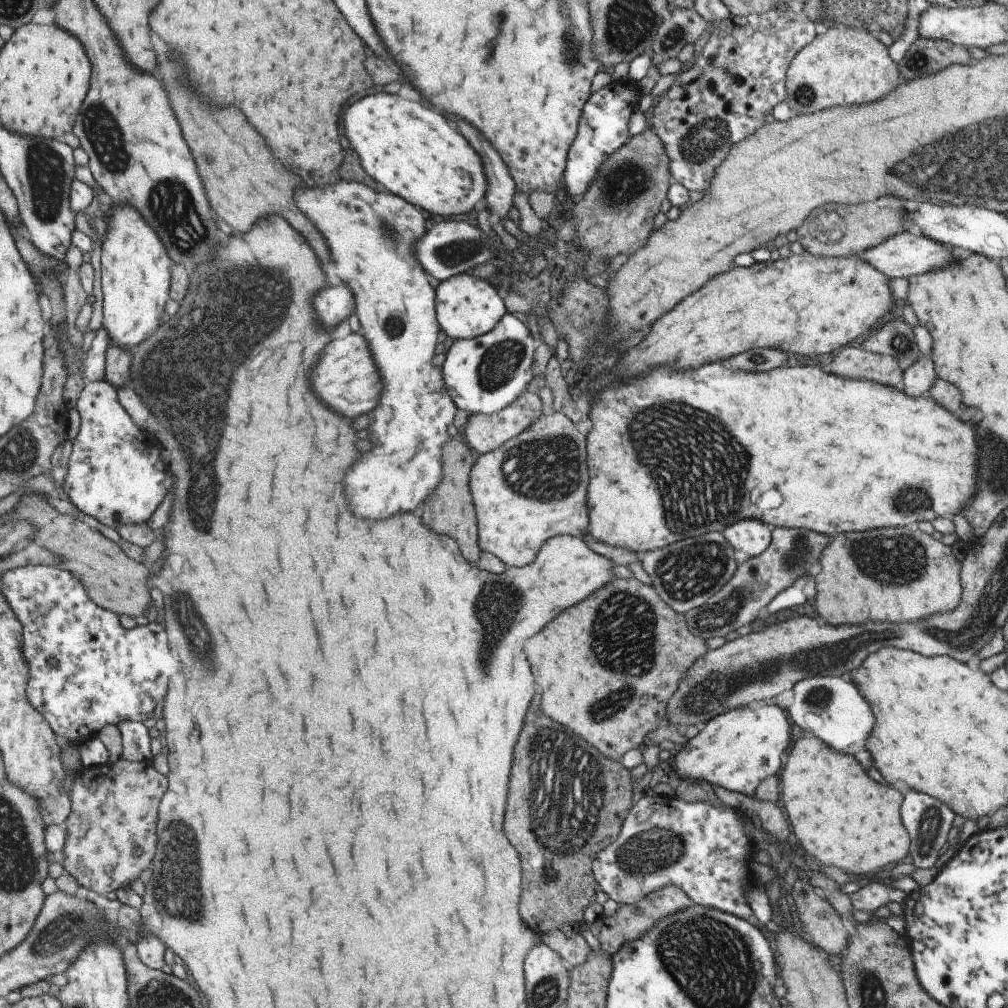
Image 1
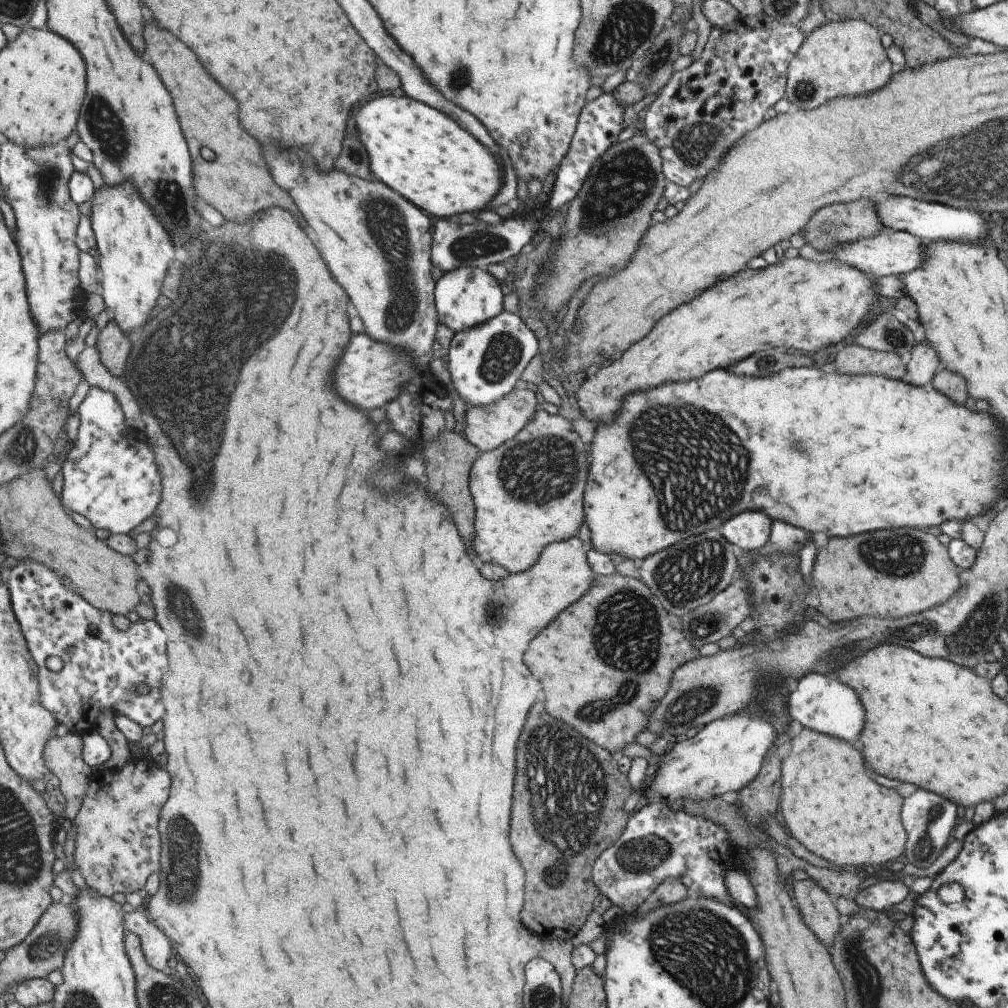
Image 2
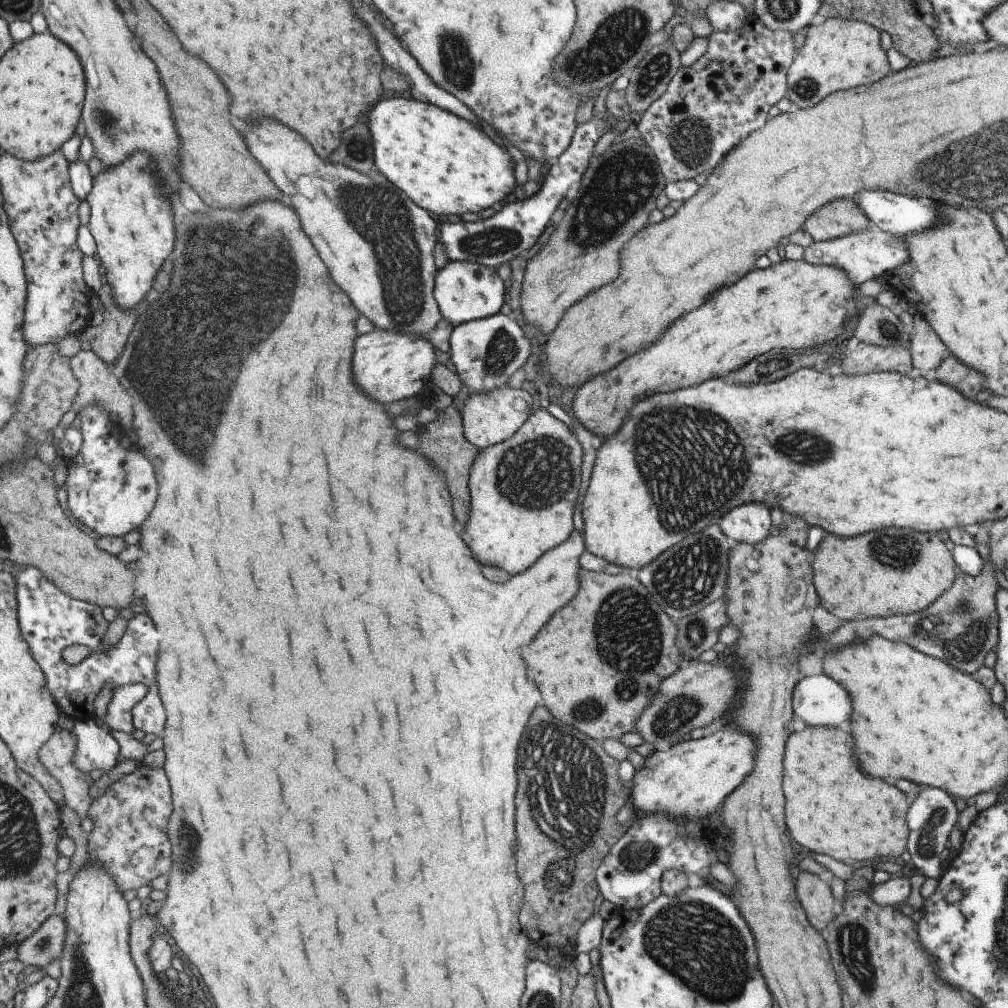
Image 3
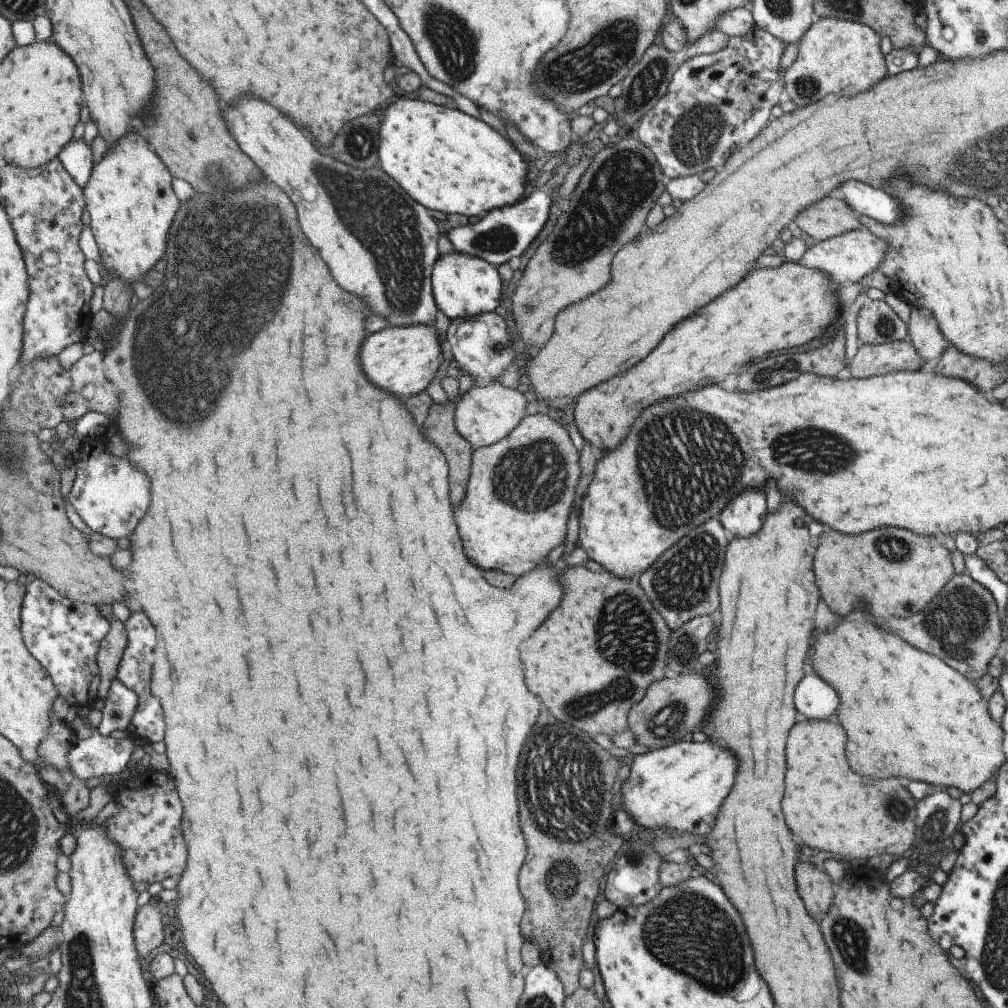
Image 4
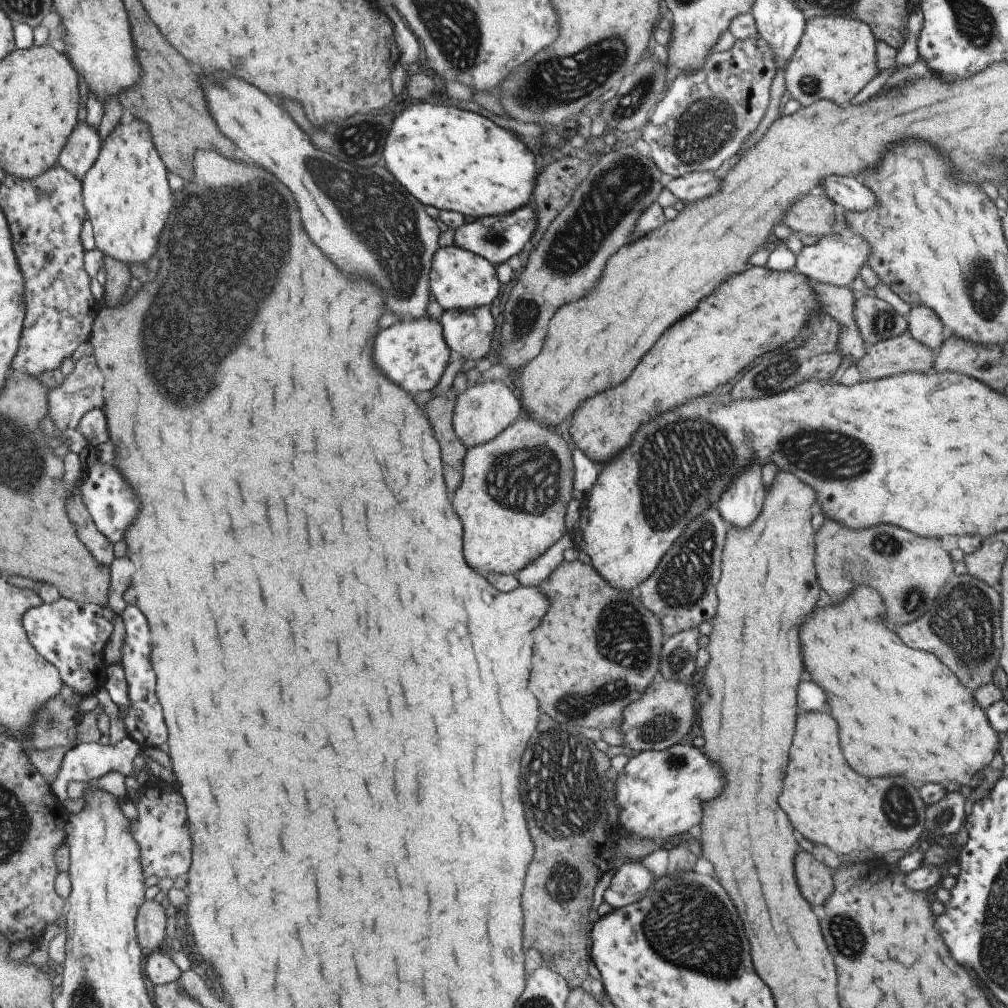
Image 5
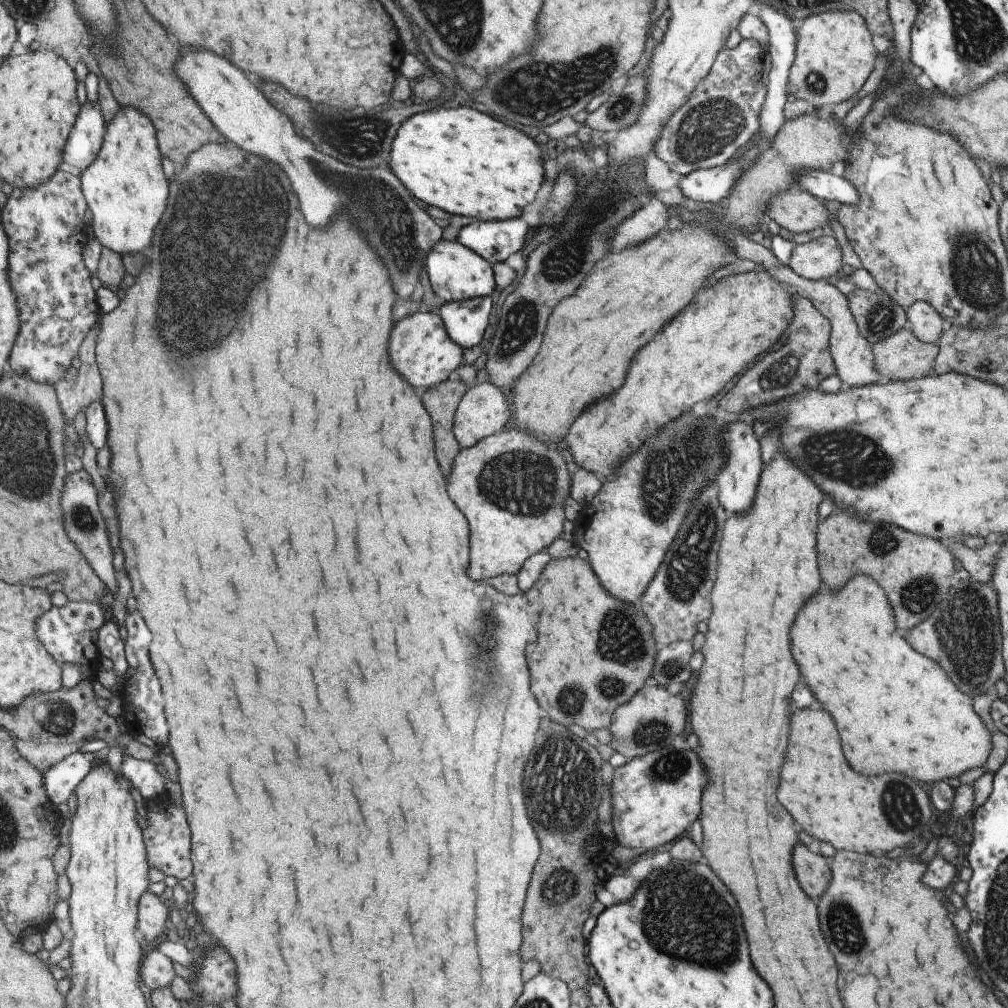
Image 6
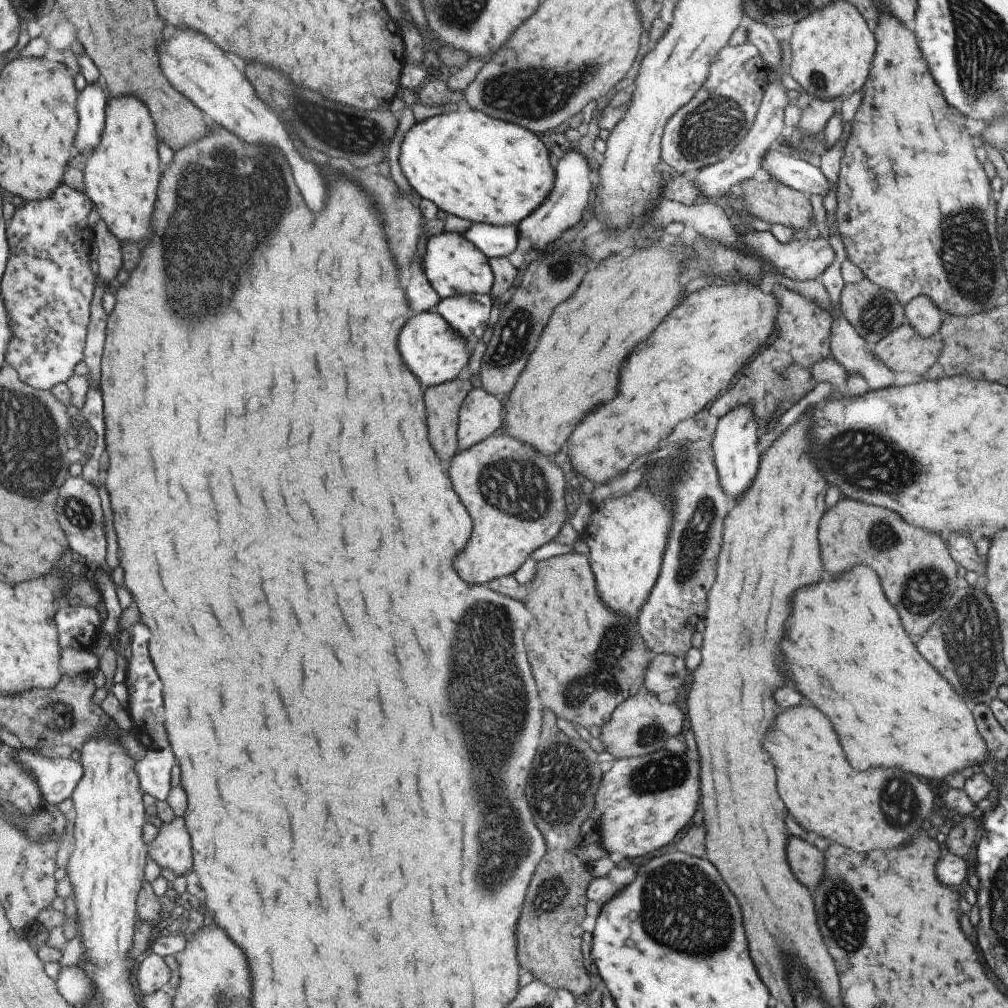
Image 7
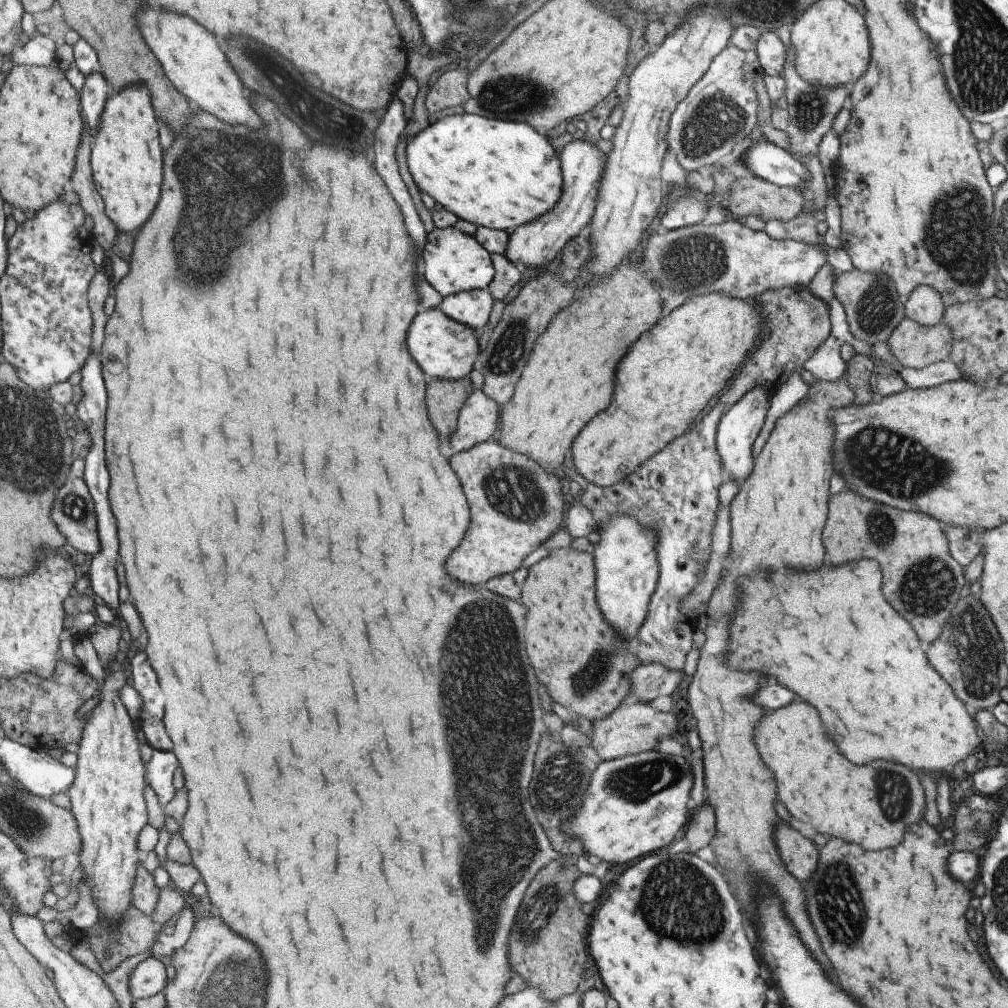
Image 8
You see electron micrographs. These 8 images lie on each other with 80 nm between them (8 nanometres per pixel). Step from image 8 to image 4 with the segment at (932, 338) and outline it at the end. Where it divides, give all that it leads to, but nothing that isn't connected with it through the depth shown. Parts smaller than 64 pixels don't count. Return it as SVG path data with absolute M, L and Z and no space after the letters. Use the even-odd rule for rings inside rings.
M909 338L883 344L860 344L846 368L853 379L864 379L899 371L917 371L922 358Z

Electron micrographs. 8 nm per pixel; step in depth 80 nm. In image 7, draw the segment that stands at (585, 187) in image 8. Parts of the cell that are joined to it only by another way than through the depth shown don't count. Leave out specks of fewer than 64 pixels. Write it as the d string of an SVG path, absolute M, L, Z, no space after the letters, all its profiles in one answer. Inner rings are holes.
M567 150L556 161L552 163L554 168L555 180L553 188L547 194L547 198L535 208L524 220L521 220L517 226L519 236L527 238L532 248L542 251L551 242L555 242L563 232L568 231L571 226L575 226L583 212L589 206L589 199L592 195L592 172L589 170L589 164L585 156L581 156L577 150Z

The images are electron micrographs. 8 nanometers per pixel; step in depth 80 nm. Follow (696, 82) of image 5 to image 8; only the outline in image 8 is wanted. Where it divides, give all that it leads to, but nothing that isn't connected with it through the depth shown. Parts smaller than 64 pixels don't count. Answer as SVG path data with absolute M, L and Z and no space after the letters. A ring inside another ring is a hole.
M737 47L724 48L716 57L713 57L711 64L708 66L708 69L703 73L703 76L689 89L688 95L676 106L676 109L671 113L669 122L667 123L667 132L666 132L666 146L667 149L671 150L675 156L677 162L680 164L681 168L685 172L691 172L691 170L697 170L700 167L711 166L711 164L717 164L725 154L729 152L735 152L737 148L742 146L752 128L756 125L755 114L757 114L757 96L755 91L753 91L753 75L758 74L762 76L762 71L760 70L760 64L758 63L757 54L755 51L742 51Z

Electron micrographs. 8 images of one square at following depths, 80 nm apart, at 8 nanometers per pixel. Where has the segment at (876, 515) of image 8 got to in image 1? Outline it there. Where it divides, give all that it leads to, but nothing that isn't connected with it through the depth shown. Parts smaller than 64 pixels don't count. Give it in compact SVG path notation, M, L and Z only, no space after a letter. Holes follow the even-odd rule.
M914 526L881 528L833 538L821 552L813 580L815 581L815 612L827 626L859 626L863 622L915 622L933 614L953 610L960 602L961 564L953 557L951 548L924 534Z

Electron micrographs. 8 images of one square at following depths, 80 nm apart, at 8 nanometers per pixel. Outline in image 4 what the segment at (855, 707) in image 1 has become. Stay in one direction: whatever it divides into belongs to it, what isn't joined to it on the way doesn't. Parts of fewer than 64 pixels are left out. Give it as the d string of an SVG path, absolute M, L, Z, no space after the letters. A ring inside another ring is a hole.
M805 676L795 688L793 704L805 718L821 720L835 714L839 700L833 688L827 686L823 680L819 680L817 676Z

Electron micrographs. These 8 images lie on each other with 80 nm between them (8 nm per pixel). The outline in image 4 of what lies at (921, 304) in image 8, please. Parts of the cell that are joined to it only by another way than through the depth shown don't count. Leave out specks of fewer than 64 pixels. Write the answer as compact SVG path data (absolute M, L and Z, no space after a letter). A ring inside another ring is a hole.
M913 307L906 322L907 338L912 342L915 350L922 358L922 364L937 358L949 342L941 334L933 315L927 309Z

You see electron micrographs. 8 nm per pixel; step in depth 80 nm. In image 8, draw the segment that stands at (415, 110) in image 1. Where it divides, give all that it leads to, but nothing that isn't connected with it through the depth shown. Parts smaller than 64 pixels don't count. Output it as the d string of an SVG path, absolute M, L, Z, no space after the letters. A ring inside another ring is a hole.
M464 112L429 124L415 136L415 144L409 148L411 174L433 200L458 219L510 234L518 226L545 214L561 198L559 153L545 135L539 134L526 122L490 119Z

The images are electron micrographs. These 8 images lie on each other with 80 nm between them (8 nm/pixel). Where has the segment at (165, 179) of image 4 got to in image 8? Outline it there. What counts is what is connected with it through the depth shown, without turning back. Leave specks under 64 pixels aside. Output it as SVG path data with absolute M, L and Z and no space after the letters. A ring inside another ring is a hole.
M135 83L117 93L111 93L104 106L102 119L94 134L92 171L95 184L105 201L105 212L123 232L138 232L147 224L157 208L163 186L163 148L159 138L161 120L156 113L151 89L145 83Z

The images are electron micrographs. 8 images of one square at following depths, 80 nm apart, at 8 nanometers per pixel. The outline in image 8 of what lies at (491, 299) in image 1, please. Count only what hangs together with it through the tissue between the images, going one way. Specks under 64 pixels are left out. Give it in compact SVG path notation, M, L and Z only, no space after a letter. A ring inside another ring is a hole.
M445 226L435 227L425 238L425 278L442 297L471 289L485 289L492 282L494 268L491 255L473 235Z

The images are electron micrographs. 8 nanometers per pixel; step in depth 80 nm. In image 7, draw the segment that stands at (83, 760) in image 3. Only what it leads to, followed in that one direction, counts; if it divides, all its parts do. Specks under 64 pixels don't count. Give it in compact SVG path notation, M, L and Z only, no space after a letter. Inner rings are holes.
M151 749L137 761L135 770L141 780L141 790L158 801L166 802L171 792L171 770L175 768L173 750ZM15 750L19 764L29 768L37 776L37 784L43 792L46 803L56 805L67 798L72 798L79 782L85 774L81 760L65 758L43 758L30 750Z

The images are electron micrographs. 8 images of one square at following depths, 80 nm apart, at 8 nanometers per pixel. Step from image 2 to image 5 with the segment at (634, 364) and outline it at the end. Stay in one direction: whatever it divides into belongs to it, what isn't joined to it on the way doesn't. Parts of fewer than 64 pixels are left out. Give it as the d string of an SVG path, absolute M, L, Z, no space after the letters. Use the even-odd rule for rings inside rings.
M764 266L733 274L727 278L727 282L723 280L717 286L717 290L713 290L697 304L693 312L685 314L681 320L669 326L665 334L659 336L655 346L651 346L643 354L643 358L625 382L621 382L613 390L595 394L579 406L579 412L575 410L571 426L567 430L573 444L579 448L583 456L595 464L595 467L602 467L611 456L615 456L621 448L625 448L631 442L631 436L639 430L643 422L655 418L665 410L681 406L687 400L711 394L715 386L725 384L735 374L739 374L739 368L747 366L757 356L771 352L773 344L775 348L787 344L798 332L803 332L808 314L820 310L810 282L808 278L793 270L772 271Z

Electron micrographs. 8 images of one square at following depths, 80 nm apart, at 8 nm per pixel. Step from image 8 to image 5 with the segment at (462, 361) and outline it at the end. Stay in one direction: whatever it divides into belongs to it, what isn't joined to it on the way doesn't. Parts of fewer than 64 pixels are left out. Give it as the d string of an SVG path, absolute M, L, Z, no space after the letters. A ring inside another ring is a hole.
M429 316L420 319L401 319L377 336L377 366L381 366L381 370L389 374L389 378L393 378L393 382L405 386L405 390L409 390L411 394L431 391L443 370L447 368L449 346L447 342L443 342L444 336L441 336L439 323Z

